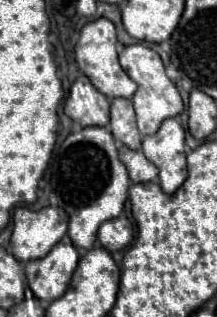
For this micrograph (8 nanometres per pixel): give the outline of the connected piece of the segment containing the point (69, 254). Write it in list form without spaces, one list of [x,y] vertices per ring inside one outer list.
[[[56,243],[54,249],[36,261],[26,263],[26,279],[32,293],[42,301],[54,301],[58,299],[76,269],[78,263],[78,251],[72,243]]]

